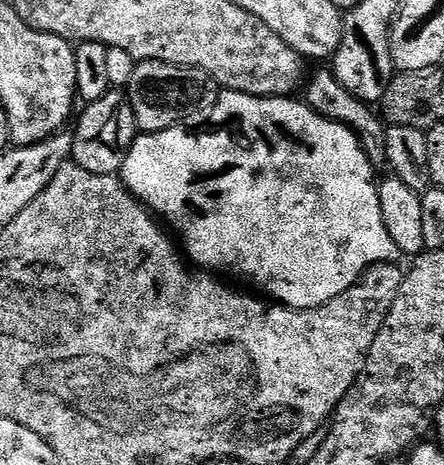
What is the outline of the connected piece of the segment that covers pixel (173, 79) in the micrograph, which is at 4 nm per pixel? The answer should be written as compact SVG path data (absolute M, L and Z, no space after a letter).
M165 62L139 63L126 87L137 127L144 132L155 132L181 125L185 121L183 118L203 100L203 81L205 79L197 71L187 66Z

